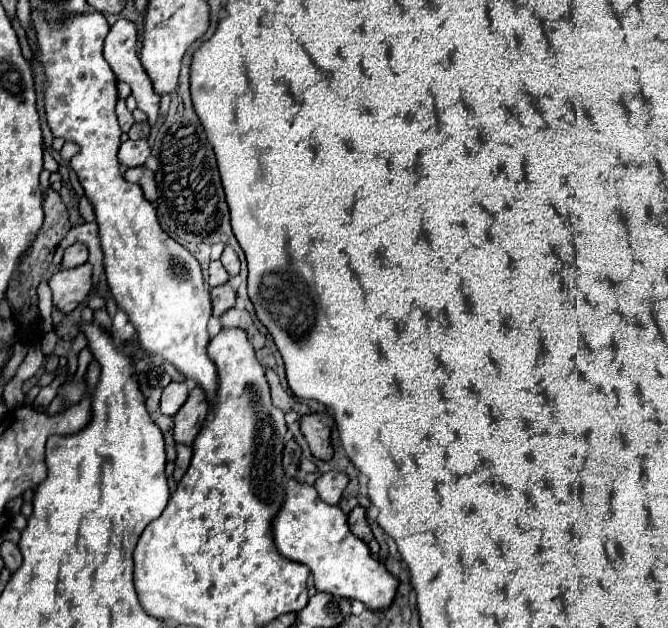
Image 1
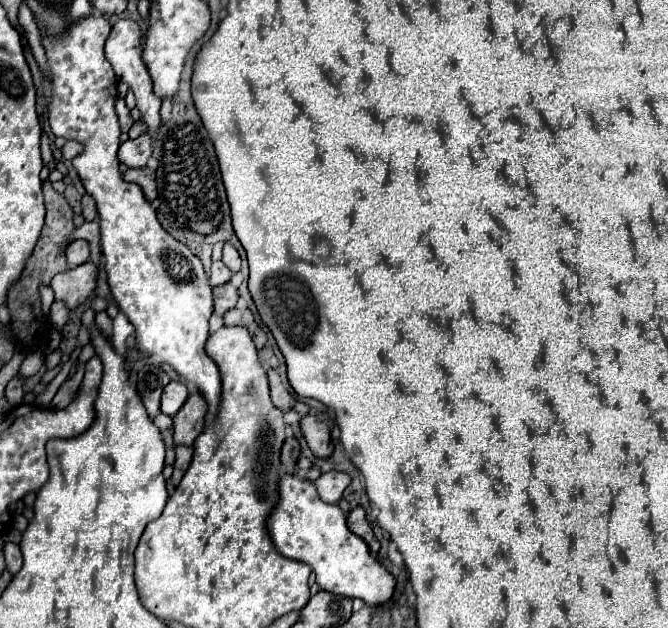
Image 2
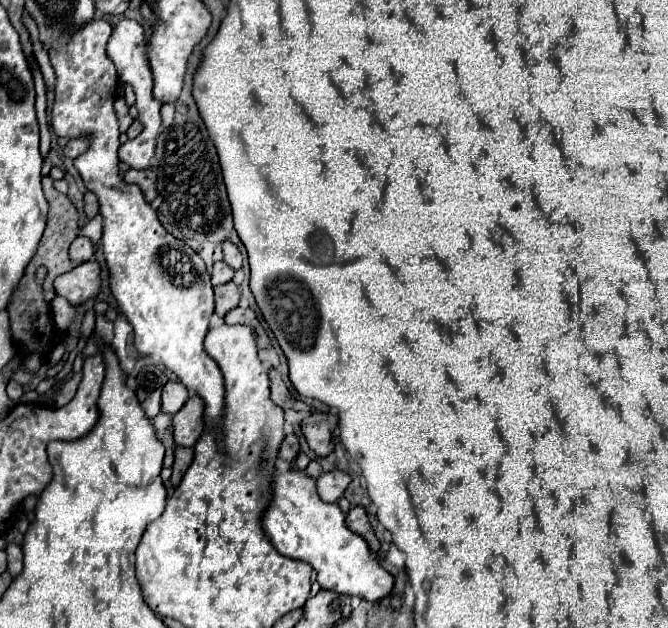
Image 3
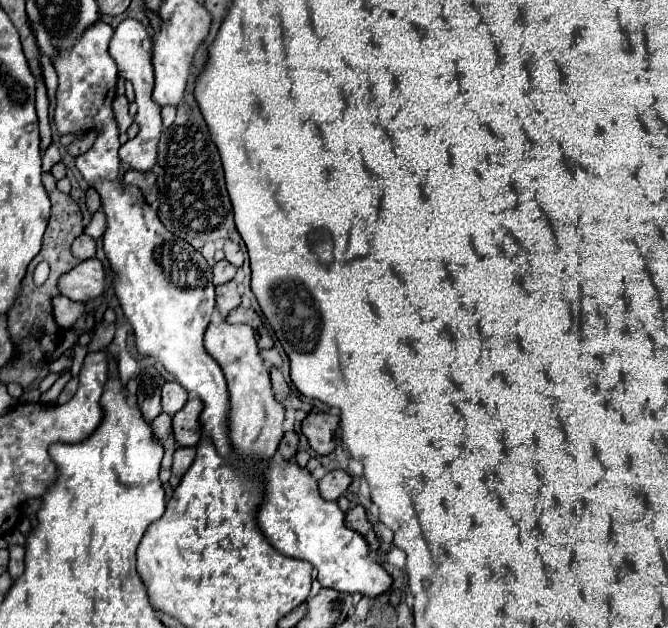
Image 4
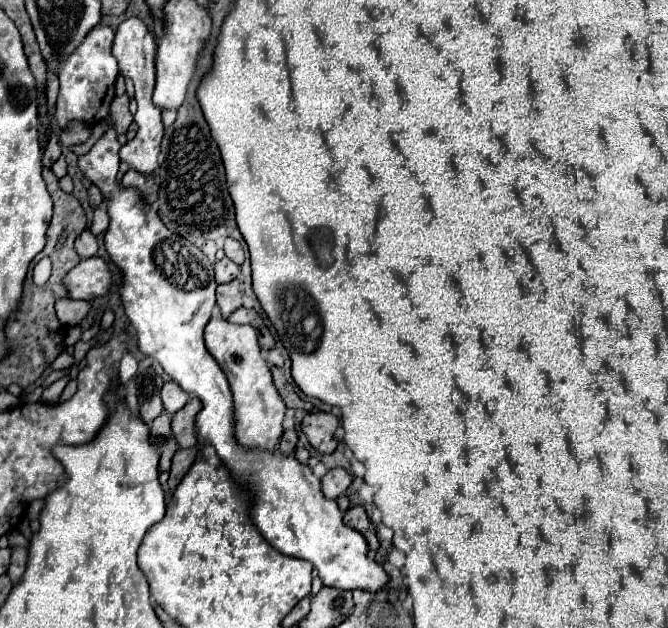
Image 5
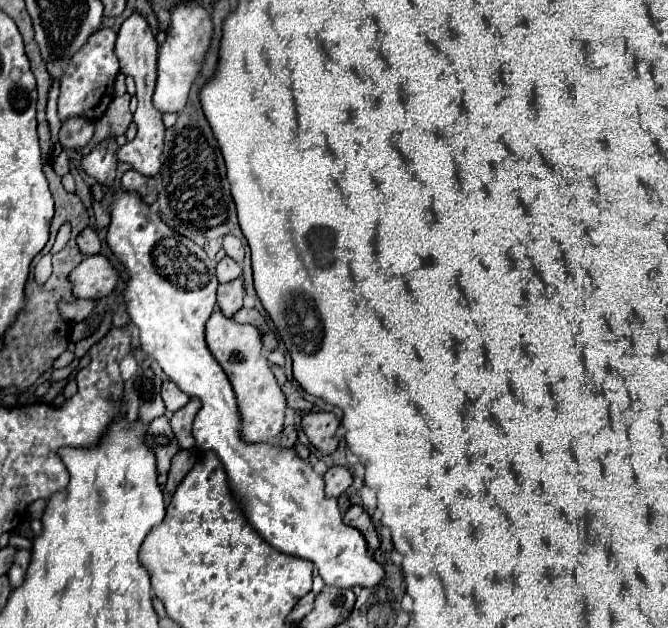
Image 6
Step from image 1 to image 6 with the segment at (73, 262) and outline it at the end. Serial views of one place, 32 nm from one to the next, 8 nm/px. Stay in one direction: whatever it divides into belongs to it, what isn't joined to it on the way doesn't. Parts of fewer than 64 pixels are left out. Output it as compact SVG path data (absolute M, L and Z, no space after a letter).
M90 226L84 228L84 230L80 232L76 244L78 244L80 254L84 254L84 256L94 256L94 254L100 252L100 240L98 240L98 234L96 234Z

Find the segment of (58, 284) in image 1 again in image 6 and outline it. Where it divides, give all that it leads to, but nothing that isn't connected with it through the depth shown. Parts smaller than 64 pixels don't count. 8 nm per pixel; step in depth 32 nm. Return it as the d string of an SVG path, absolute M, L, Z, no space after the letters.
M96 254L84 258L82 264L70 272L68 280L72 284L74 298L96 300L108 296L114 290L118 282L118 272L112 268L108 258Z

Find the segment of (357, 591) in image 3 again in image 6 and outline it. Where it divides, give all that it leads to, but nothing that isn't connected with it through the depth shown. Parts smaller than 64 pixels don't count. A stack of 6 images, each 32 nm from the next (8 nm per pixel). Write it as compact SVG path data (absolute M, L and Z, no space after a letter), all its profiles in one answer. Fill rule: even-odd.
M98 28L94 36L88 38L84 48L76 52L68 66L64 68L64 76L60 78L60 96L58 96L58 118L64 122L72 116L84 116L88 120L96 120L104 116L108 110L108 104L114 98L114 80L118 76L118 58L114 54L116 44L116 32L110 28ZM110 136L110 140L100 142L88 156L82 156L82 162L80 162L80 168L88 176L92 176L98 184L102 184L104 190L112 188L114 184L116 166L118 166L116 150L118 150L118 144L114 136ZM122 190L122 194L116 196L110 204L110 226L106 242L110 252L128 272L128 282L122 294L128 316L132 324L140 330L140 348L160 364L166 376L172 382L176 382L180 390L202 402L202 408L196 414L192 430L196 438L196 448L200 452L212 450L224 462L230 486L234 488L236 496L240 496L246 518L256 528L256 532L278 552L310 560L316 566L318 574L322 576L324 584L328 586L336 588L378 586L384 580L384 568L374 558L368 558L368 546L364 536L356 528L342 522L342 512L338 510L336 498L324 496L324 480L312 470L310 462L300 460L294 450L282 450L280 446L272 444L246 444L240 438L240 414L234 390L228 382L228 376L214 360L204 340L204 326L216 304L216 286L218 286L214 272L216 262L210 260L198 244L168 228L158 214L150 212L150 206L144 204L140 196L136 200L136 192L128 190Z

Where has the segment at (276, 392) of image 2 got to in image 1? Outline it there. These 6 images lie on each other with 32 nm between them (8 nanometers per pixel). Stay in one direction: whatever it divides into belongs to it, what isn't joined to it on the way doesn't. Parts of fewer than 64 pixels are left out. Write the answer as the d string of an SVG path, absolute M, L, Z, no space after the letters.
M266 370L266 378L268 378L268 384L270 384L270 390L272 390L272 402L274 406L278 406L282 412L290 412L296 408L296 398L292 398L282 386L280 386L280 380L278 380L278 374L274 370Z

